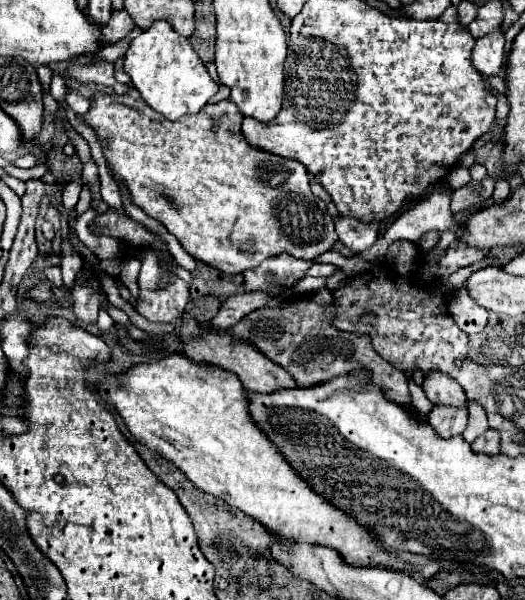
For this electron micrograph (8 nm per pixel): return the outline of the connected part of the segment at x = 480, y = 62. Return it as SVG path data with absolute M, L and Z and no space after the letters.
M492 31L478 39L472 51L472 65L482 75L500 75L504 55L504 33Z

